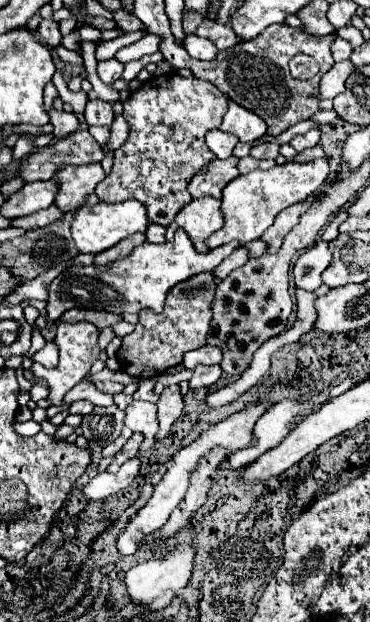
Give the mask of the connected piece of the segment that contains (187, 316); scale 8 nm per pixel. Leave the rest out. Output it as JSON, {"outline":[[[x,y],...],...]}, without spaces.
{"outline":[[[212,273],[194,275],[168,291],[166,307],[162,313],[152,313],[150,309],[140,311],[140,321],[136,329],[122,339],[122,347],[118,351],[122,369],[132,377],[154,377],[174,365],[180,365],[186,351],[204,347],[212,319],[210,303],[214,299],[216,285],[218,279]]]}

